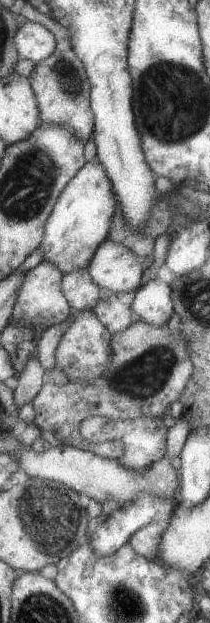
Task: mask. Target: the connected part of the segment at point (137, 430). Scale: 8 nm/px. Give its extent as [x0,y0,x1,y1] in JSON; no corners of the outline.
[81,416,168,470]

